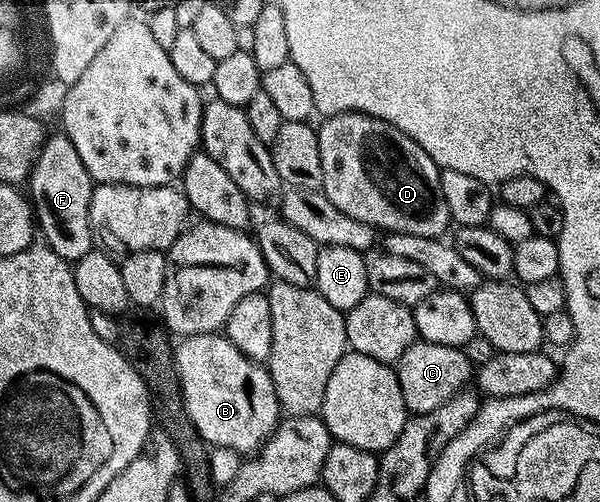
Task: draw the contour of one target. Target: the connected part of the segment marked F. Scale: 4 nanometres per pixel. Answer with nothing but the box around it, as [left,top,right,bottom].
[27,131,95,263]

